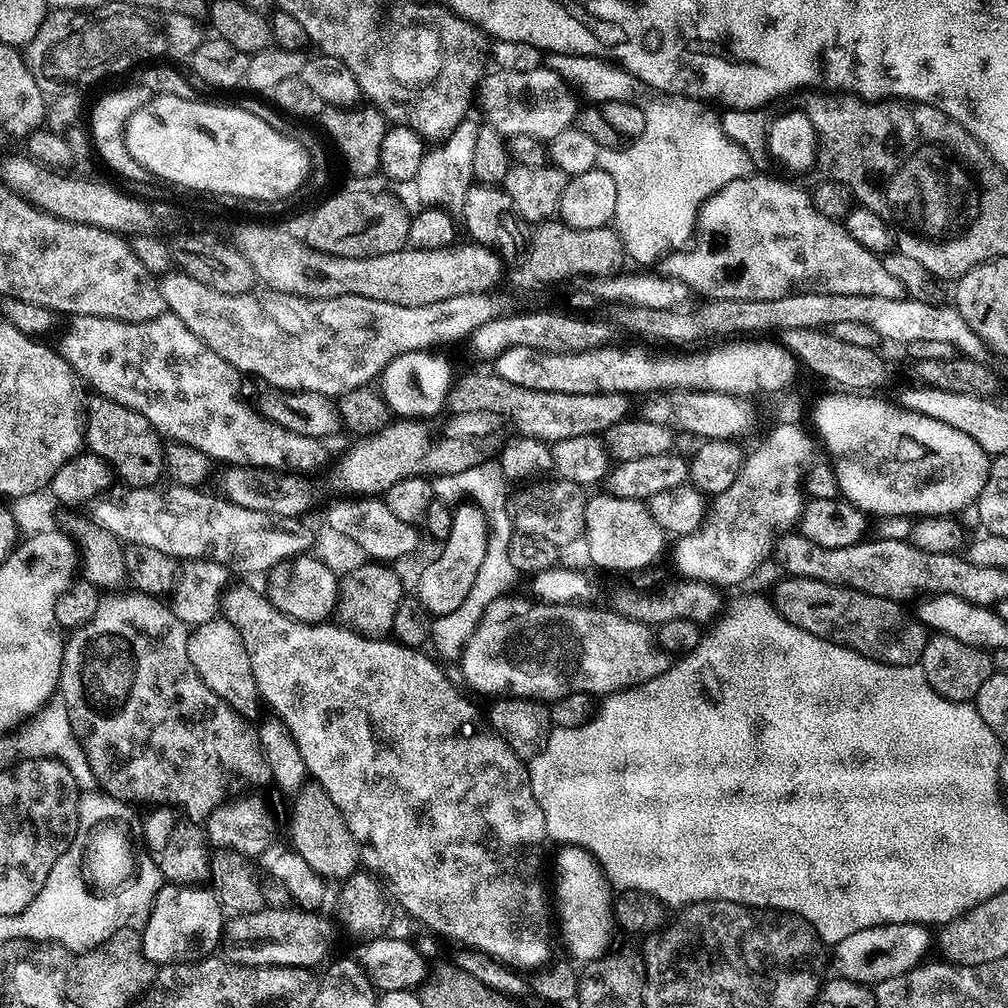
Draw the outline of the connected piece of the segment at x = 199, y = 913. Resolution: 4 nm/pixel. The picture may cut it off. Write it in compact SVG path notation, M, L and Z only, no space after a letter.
M165 883L158 890L152 903L152 912L142 929L142 946L146 958L152 964L193 964L196 960L205 960L221 947L226 923L226 912L215 891L208 886Z

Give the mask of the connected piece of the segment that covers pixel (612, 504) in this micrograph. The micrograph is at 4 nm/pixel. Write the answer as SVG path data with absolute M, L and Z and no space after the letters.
M601 494L588 496L584 519L583 543L588 543L588 556L608 572L636 572L648 568L660 555L665 555L666 534L650 514L645 501Z

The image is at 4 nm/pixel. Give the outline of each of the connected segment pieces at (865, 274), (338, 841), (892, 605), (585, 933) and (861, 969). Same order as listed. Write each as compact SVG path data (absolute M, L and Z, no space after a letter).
M759 174L738 178L734 182L722 186L722 190L718 190L710 199L704 201L700 213L696 216L694 239L683 250L675 250L664 256L659 261L658 268L664 276L669 276L687 286L689 293L696 295L697 292L700 298L710 300L773 300L793 295L795 292L870 294L874 298L894 298L895 300L905 299L906 296L902 282L898 282L898 278L894 278L894 274L889 274L886 271L883 259L877 253L866 250L866 246L858 246L858 242L854 242L854 238L850 238L850 234L844 229L841 221L826 218L826 214L817 210L816 203L813 202L807 191L803 192L796 184L787 184L784 180L775 180L772 176L759 176Z
M315 782L305 783L295 796L292 825L288 828L292 835L291 851L302 854L302 858L306 858L306 862L310 862L310 866L314 866L316 873L323 876L325 881L343 882L354 875L361 863L360 845L346 826L346 818L342 818L338 806L334 806L334 798L330 798L324 787Z
M801 576L784 578L776 588L774 603L786 622L880 664L903 668L919 665L920 655L922 650L926 650L930 635L919 615L912 613L911 616L903 603Z
M575 843L561 848L564 849L556 856L556 900L554 896L554 912L560 915L560 936L573 961L597 960L611 949L608 947L612 944L612 935L618 932L613 885L609 873L587 849Z
M883 924L870 926L866 930L857 930L847 938L842 938L834 946L836 952L836 968L845 980L853 980L859 984L875 986L886 982L886 978L898 978L898 974L906 974L918 967L925 959L928 947L933 947L934 936L922 924Z

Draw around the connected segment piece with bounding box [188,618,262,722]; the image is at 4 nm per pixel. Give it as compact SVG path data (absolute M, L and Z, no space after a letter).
M217 618L193 627L188 634L188 653L202 682L206 682L206 686L210 686L210 690L214 690L214 694L218 694L218 698L228 703L239 716L252 722L261 715L260 691L254 670L250 670L250 654L246 654L246 642L242 642L242 634L238 634L229 620Z

